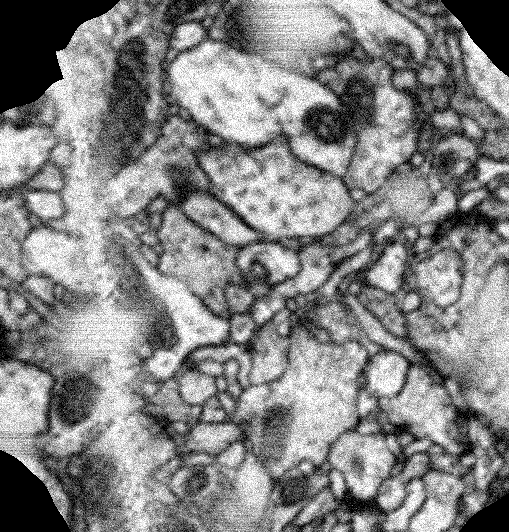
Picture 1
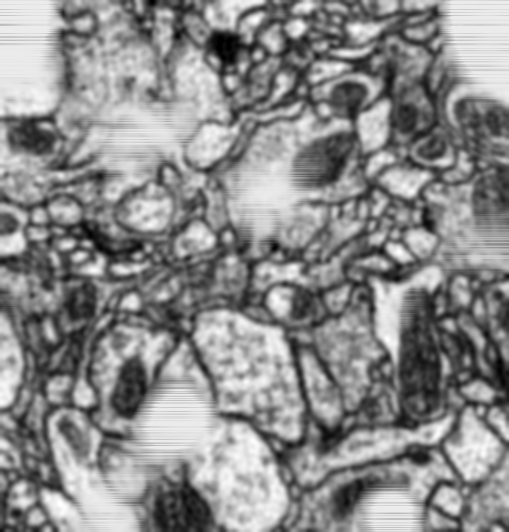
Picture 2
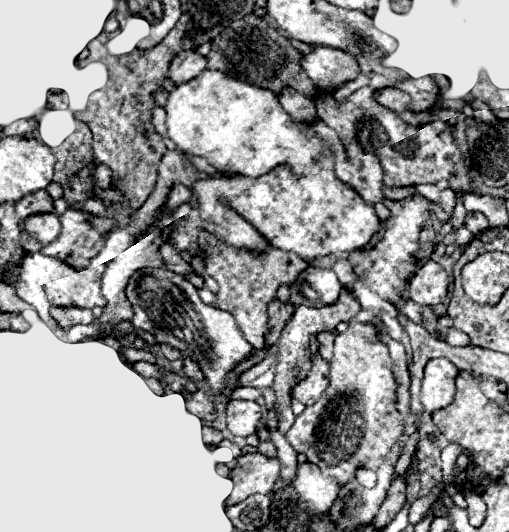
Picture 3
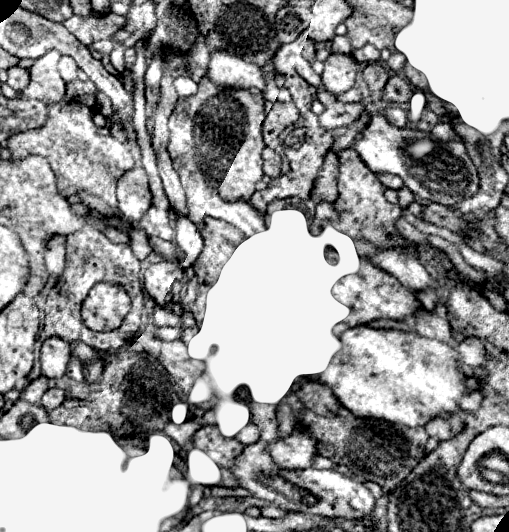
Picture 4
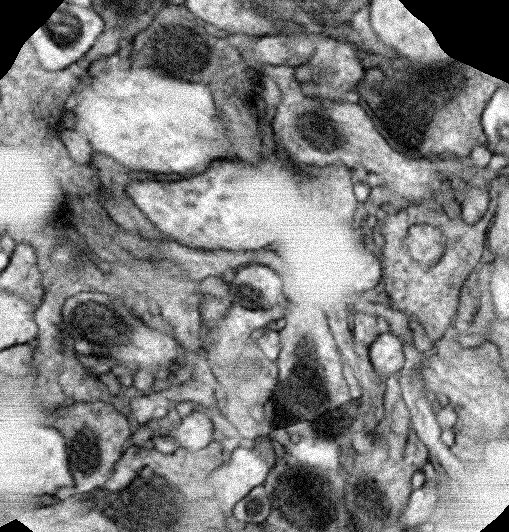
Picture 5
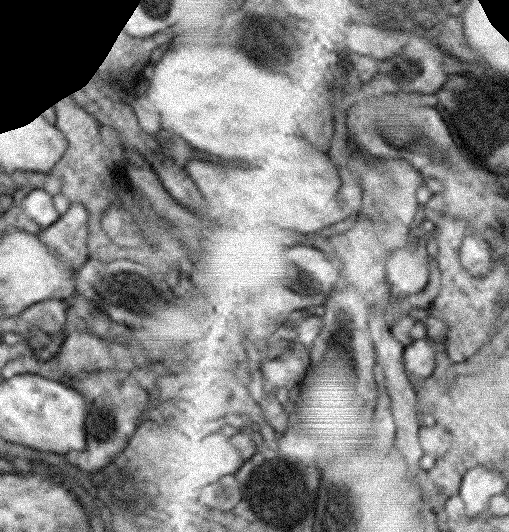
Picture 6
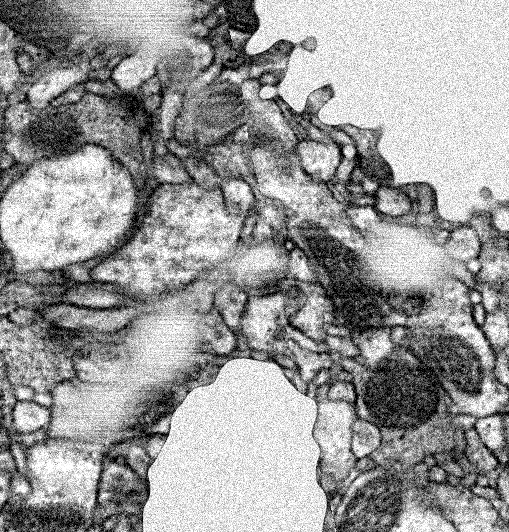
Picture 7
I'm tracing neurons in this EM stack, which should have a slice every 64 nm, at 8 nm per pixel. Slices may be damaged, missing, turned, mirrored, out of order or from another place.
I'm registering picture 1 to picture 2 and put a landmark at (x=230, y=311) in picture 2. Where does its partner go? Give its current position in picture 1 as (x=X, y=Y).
(x=319, y=229)

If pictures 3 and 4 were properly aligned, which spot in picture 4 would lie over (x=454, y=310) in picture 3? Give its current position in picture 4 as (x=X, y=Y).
(x=134, y=265)

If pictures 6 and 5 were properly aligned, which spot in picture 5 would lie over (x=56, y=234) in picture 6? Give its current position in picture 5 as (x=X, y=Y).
(x=9, y=278)

